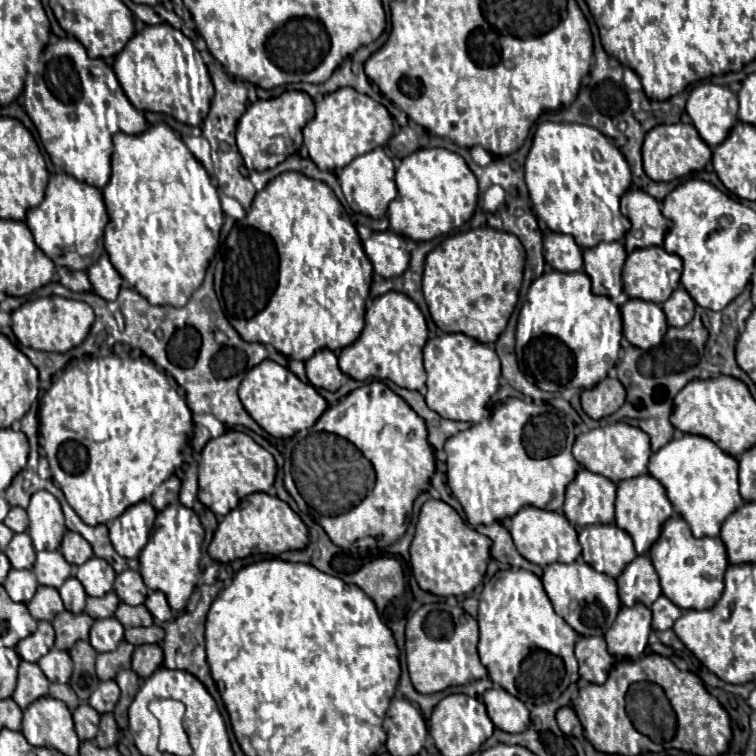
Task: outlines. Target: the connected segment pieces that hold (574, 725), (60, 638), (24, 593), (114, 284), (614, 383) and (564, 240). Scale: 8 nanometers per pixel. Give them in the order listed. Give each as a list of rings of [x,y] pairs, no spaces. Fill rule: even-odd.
[[[564,706],[560,708],[560,712],[556,712],[556,720],[558,720],[558,726],[564,734],[568,736],[576,736],[576,738],[582,738],[584,732],[582,732],[582,724],[576,716],[576,712],[570,708],[570,706]]]
[[[60,612],[52,620],[52,626],[56,630],[56,648],[60,650],[70,650],[72,644],[78,640],[88,640],[88,632],[92,626],[92,618],[88,614],[72,614],[72,612]]]
[[[10,570],[6,582],[4,582],[4,588],[8,592],[8,596],[14,600],[14,602],[30,602],[36,588],[38,588],[38,580],[34,576],[32,570]]]
[[[102,254],[90,268],[88,268],[88,278],[92,282],[92,288],[98,296],[104,300],[116,300],[122,278],[108,260],[108,254]]]
[[[604,378],[594,388],[584,390],[580,396],[582,410],[592,420],[600,420],[604,416],[614,414],[624,404],[624,398],[626,398],[626,390],[618,378]]]
[[[548,234],[544,238],[544,252],[546,260],[554,270],[560,272],[578,272],[582,270],[582,250],[574,242],[572,236],[566,234]]]

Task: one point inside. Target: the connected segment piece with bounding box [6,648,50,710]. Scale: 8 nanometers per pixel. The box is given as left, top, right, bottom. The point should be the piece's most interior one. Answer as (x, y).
(32, 684)

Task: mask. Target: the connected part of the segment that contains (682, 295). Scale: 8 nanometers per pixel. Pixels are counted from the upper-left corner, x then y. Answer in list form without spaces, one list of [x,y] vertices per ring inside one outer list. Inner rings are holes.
[[[678,288],[662,304],[662,308],[664,308],[664,314],[668,318],[668,324],[676,326],[676,328],[682,328],[692,320],[696,304],[694,304],[694,300],[688,296],[688,292],[684,288]]]

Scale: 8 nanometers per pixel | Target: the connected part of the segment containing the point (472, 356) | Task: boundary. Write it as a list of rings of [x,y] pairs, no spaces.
[[[442,334],[428,340],[424,346],[425,370],[428,380],[418,392],[423,396],[426,394],[426,404],[430,410],[448,420],[480,422],[484,418],[488,400],[498,390],[500,382],[500,360],[490,346],[464,334]]]

